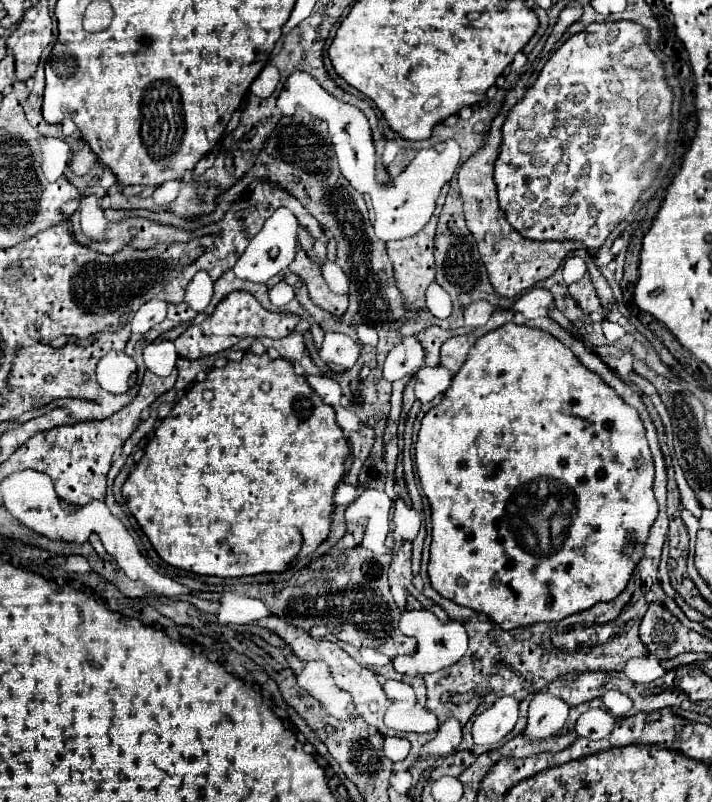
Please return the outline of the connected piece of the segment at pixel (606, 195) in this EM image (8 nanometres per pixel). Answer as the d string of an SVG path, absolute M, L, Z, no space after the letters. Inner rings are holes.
M609 21L609 23L591 23L587 31L573 35L565 45L561 45L551 59L545 63L537 83L525 93L525 97L509 111L503 125L503 145L501 155L495 163L495 183L499 191L499 205L507 215L507 221L527 239L535 241L579 241L587 251L597 251L603 247L607 235L617 223L621 223L637 203L639 195L651 185L661 163L665 161L665 143L671 121L671 101L673 93L663 77L663 63L653 55L647 45L647 29L631 21Z

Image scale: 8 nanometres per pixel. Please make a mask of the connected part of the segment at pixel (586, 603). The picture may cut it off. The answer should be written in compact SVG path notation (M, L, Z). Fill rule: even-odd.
M505 323L503 327L483 335L467 355L467 361L453 377L451 387L443 395L441 403L433 407L421 421L419 437L415 443L415 463L421 479L423 493L431 503L431 523L433 523L433 541L431 541L431 561L429 561L429 579L433 589L463 607L471 607L477 613L485 613L503 629L515 629L519 625L535 625L541 621L561 621L573 613L591 609L601 601L611 601L623 591L631 579L633 569L643 557L643 547L649 537L649 529L657 519L659 507L653 495L653 457L647 445L645 427L639 413L615 395L599 379L599 375L587 371L573 353L557 341L553 335L527 327ZM607 453L607 467L601 463L601 455Z

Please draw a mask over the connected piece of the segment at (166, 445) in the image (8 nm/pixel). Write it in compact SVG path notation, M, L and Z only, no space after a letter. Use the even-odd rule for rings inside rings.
M245 355L243 361L231 361L223 369L213 369L207 373L205 381L195 381L195 385L187 391L187 395L175 403L171 415L159 423L155 429L155 437L145 447L145 455L129 475L123 485L123 497L127 505L141 525L143 533L149 537L157 555L179 569L197 573L197 575L217 575L217 577L245 577L245 575L259 575L259 573L283 573L289 565L299 557L301 547L305 541L321 543L329 535L331 527L331 513L333 513L333 493L339 481L345 475L345 461L349 457L349 445L345 433L335 423L335 409L321 401L321 397L309 387L303 375L295 373L293 363L287 359L271 361L267 355ZM237 555L249 557L249 567L239 565Z

